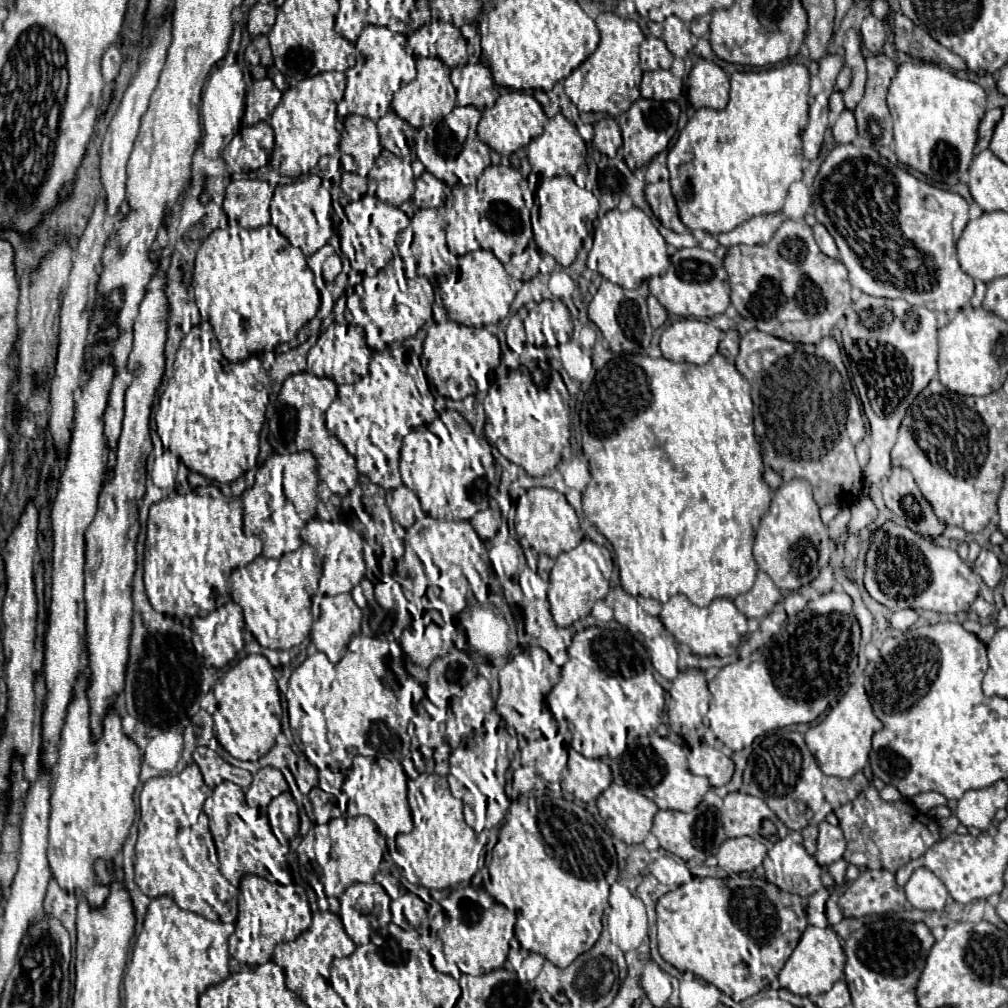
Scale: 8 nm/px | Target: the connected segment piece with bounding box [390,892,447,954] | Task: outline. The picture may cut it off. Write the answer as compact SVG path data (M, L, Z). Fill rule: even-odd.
M407 892L390 905L392 922L403 930L414 930L418 934L420 950L429 950L437 940L439 924L446 924L447 916L439 903L426 904L413 893Z

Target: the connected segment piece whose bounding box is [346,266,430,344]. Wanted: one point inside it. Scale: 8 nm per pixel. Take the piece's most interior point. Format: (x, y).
(397, 317)

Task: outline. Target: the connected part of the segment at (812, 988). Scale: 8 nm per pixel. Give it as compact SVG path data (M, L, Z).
M810 924L804 930L796 950L792 952L792 956L786 960L784 968L778 974L780 986L798 996L816 996L816 994L828 992L832 988L832 984L844 976L844 960L846 958L844 958L844 952L842 952L836 932L830 926L816 928Z

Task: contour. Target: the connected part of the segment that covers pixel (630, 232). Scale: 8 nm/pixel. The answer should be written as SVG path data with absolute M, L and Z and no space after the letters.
M632 208L628 212L610 210L600 221L593 235L593 246L588 254L588 268L602 274L606 280L622 288L638 288L652 276L662 276L668 270L670 258L666 252L666 242L660 236L652 220L640 210Z

